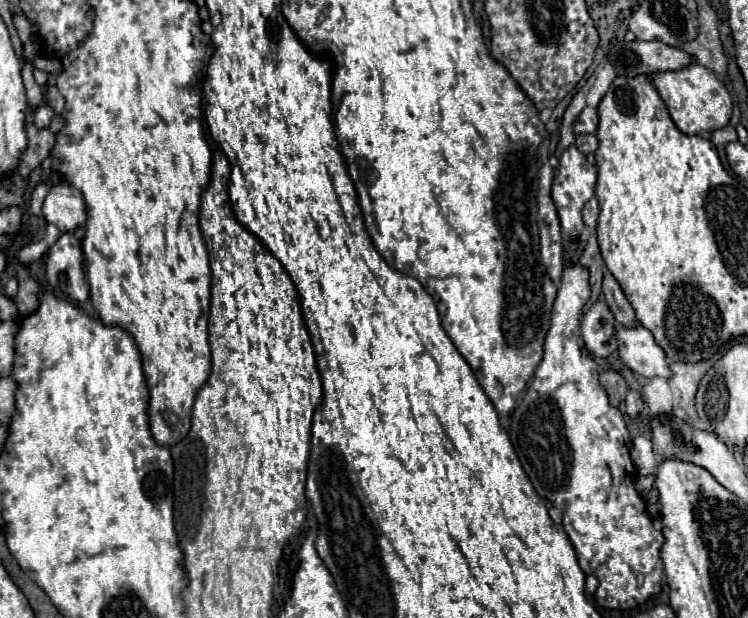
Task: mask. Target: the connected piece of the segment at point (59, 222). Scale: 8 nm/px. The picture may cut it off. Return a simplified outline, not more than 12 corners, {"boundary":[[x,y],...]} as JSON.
{"boundary":[[76,187],[50,189],[42,215],[62,233],[86,225]]}

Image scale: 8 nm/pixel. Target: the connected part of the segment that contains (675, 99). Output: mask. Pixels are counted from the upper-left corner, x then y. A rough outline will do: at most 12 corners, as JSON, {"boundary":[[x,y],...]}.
{"boundary":[[698,63],[650,75],[686,135],[726,127],[728,89]]}

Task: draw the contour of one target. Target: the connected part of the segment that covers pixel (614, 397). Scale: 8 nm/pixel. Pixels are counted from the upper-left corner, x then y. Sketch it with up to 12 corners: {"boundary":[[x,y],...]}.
{"boundary":[[602,371],[600,383],[618,407],[628,393],[626,379],[616,371]]}

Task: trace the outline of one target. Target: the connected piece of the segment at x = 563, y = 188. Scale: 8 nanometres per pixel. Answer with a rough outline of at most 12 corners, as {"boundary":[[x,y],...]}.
{"boundary":[[570,145],[551,198],[568,239],[584,231],[582,207],[594,195],[596,167]]}

